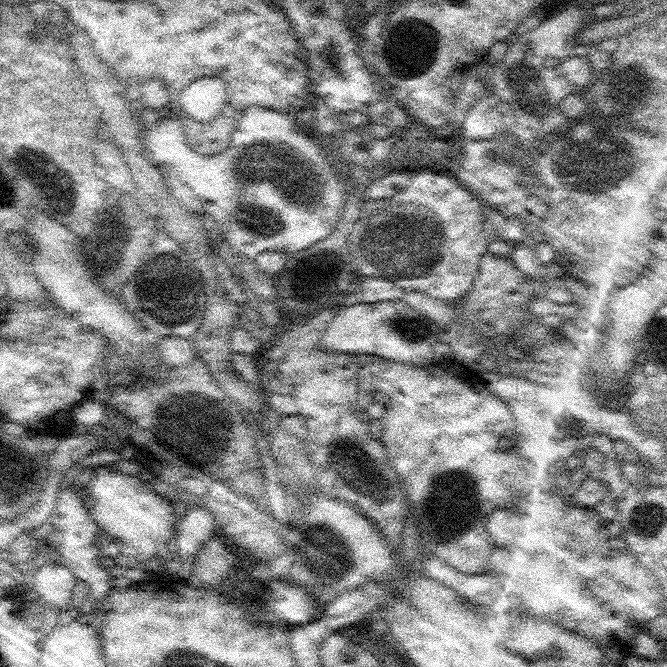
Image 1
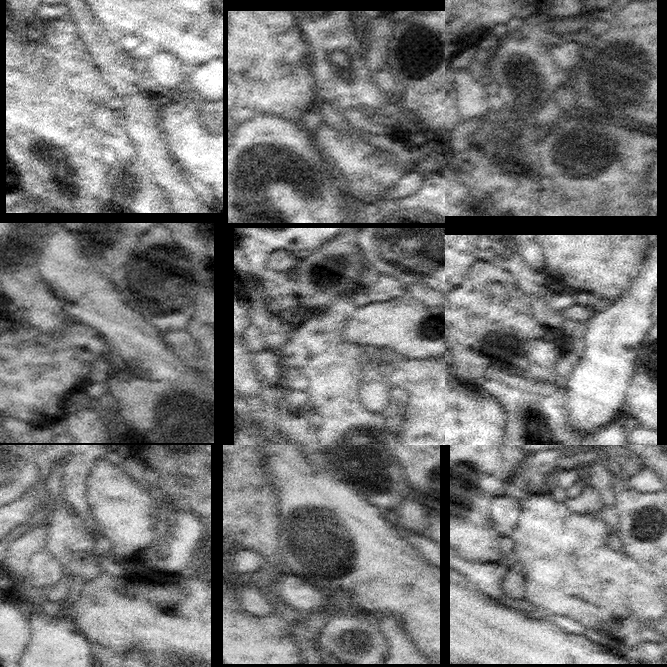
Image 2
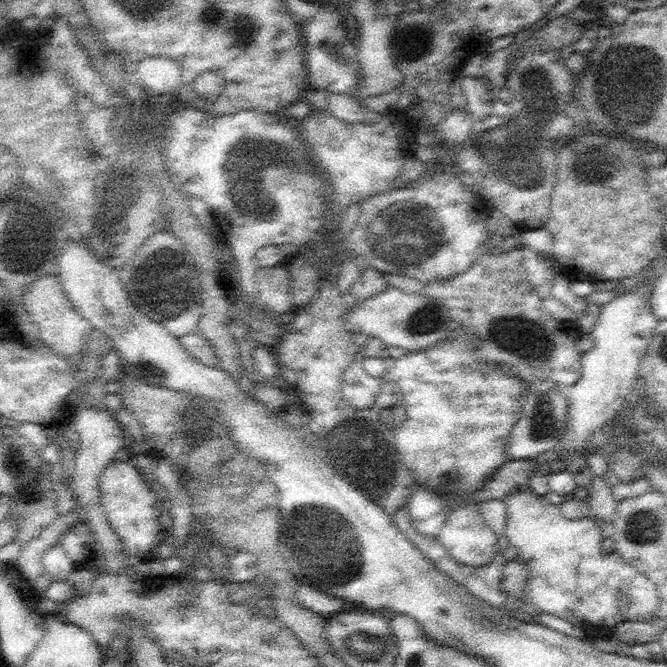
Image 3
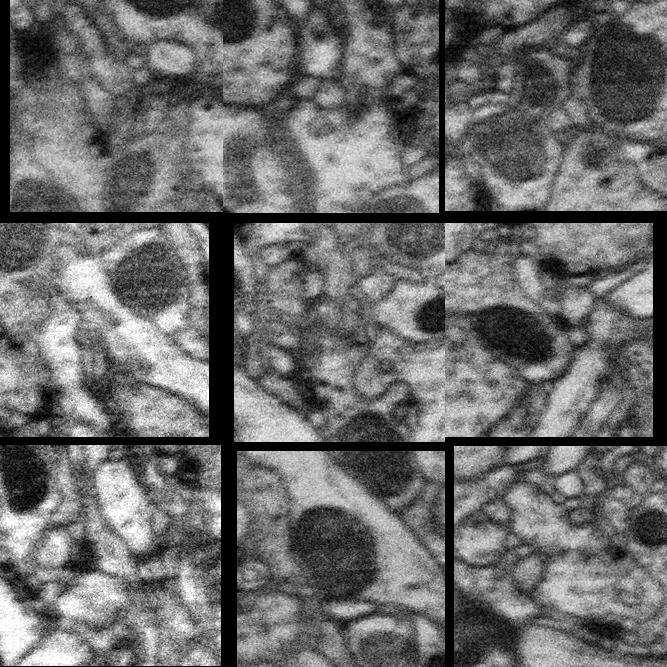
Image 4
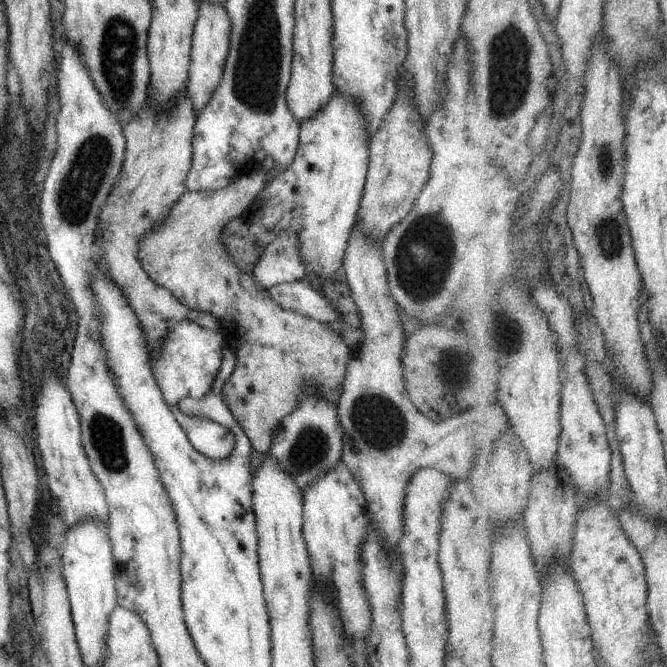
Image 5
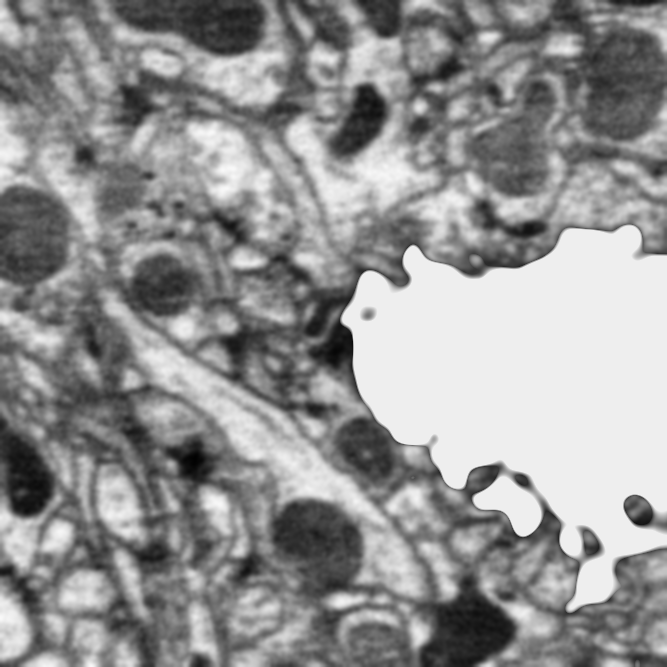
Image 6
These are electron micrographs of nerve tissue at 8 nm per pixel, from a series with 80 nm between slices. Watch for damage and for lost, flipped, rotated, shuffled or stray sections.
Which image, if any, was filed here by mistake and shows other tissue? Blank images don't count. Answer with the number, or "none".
5

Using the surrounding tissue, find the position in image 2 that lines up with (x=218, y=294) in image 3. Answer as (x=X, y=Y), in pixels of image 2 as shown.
(x=209, y=292)

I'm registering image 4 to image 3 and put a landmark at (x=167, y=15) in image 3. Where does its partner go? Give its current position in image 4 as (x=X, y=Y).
(x=177, y=4)

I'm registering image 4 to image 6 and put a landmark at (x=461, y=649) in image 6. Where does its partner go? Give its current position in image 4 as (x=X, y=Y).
(x=470, y=650)

